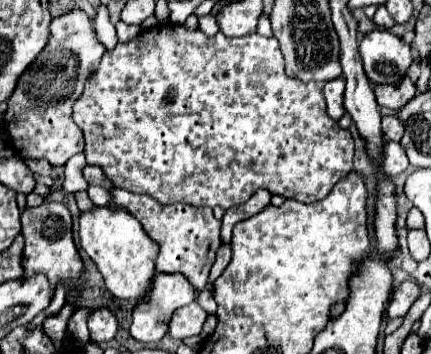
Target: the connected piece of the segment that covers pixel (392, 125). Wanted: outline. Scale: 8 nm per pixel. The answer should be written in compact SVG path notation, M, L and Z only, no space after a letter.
M388 115L382 117L382 133L388 141L400 141L404 135L404 125L398 119L398 115Z

